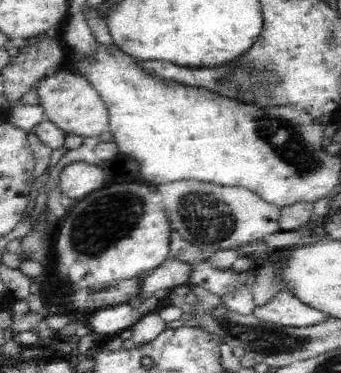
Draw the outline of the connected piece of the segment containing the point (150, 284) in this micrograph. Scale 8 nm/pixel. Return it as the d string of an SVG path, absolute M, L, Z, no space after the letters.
M169 256L144 278L141 284L143 299L147 301L160 289L171 289L189 284L191 274L193 274L193 268L190 264Z

